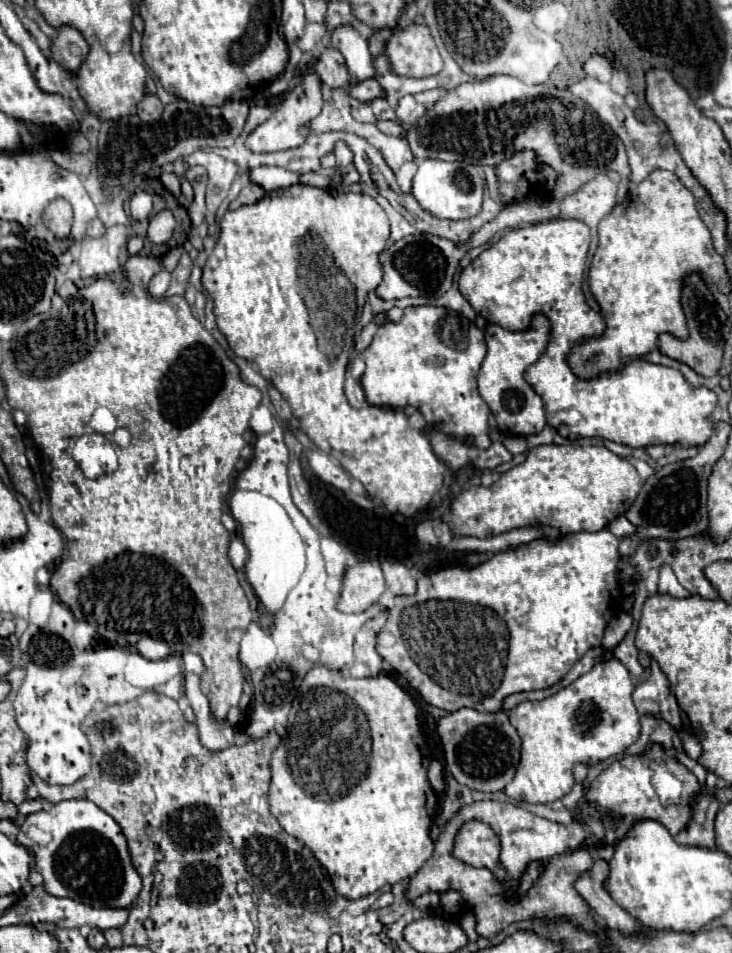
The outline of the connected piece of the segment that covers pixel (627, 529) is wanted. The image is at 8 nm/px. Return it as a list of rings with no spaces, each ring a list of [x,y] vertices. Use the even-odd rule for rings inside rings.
[[[621,515],[621,517],[617,517],[617,519],[609,525],[609,531],[615,533],[617,537],[625,537],[625,535],[631,535],[635,529],[633,529],[633,525]]]

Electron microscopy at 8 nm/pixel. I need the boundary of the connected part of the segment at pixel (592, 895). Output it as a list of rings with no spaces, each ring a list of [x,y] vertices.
[[[597,859],[593,863],[593,873],[585,871],[577,881],[575,881],[575,891],[585,899],[585,903],[599,915],[599,919],[605,921],[605,925],[609,929],[615,929],[615,931],[621,931],[621,933],[633,933],[639,923],[627,913],[623,911],[611,897],[609,893],[605,891],[603,887],[603,881],[607,879],[609,875],[609,865],[607,861],[603,859]]]

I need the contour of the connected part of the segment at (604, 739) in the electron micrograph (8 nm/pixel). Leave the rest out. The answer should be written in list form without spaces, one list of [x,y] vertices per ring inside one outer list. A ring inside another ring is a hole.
[[[607,659],[553,697],[525,701],[509,711],[509,721],[523,745],[517,773],[503,789],[505,795],[527,803],[551,803],[573,789],[573,767],[577,763],[591,767],[631,747],[641,733],[639,713],[631,699],[635,687],[637,679],[627,667],[619,659]]]

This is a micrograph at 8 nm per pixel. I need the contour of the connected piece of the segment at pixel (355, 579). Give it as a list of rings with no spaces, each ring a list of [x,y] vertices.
[[[359,561],[345,573],[339,609],[345,613],[365,611],[379,601],[383,591],[385,579],[381,567],[373,561]]]

